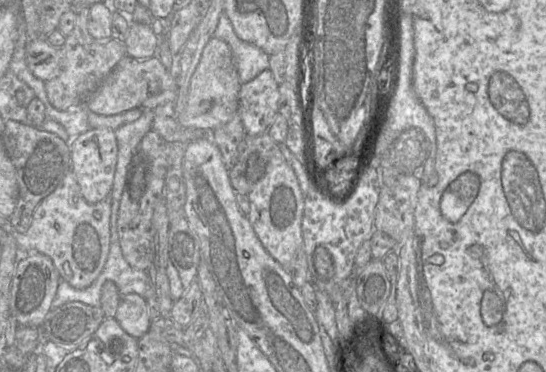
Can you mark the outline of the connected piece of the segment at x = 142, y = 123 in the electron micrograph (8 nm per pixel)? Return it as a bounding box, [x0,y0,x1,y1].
[115,109,154,184]

